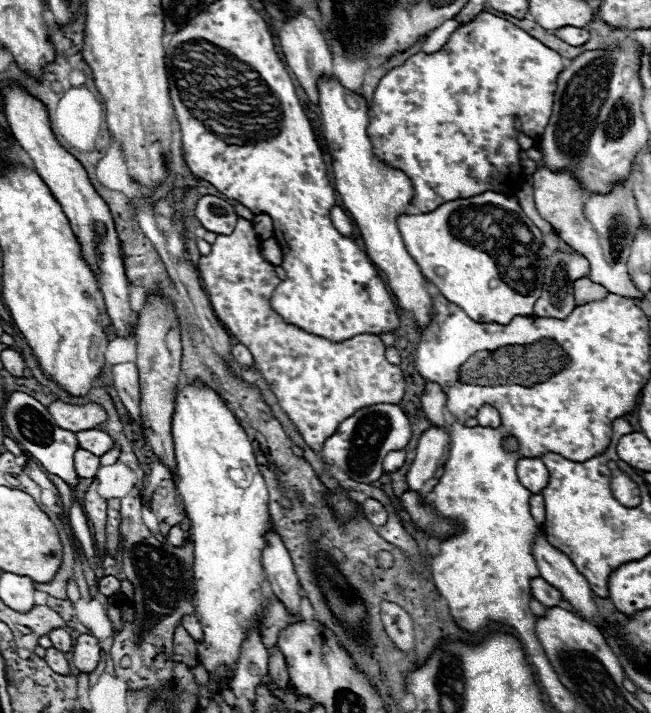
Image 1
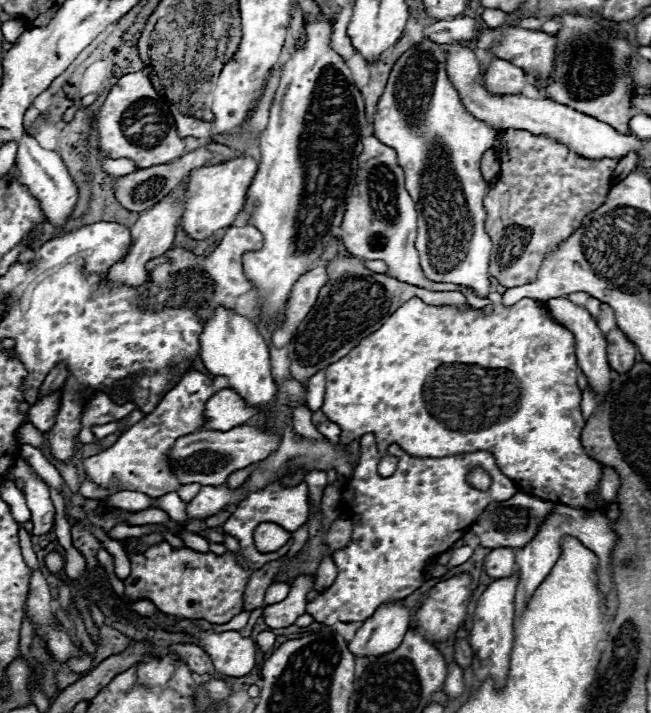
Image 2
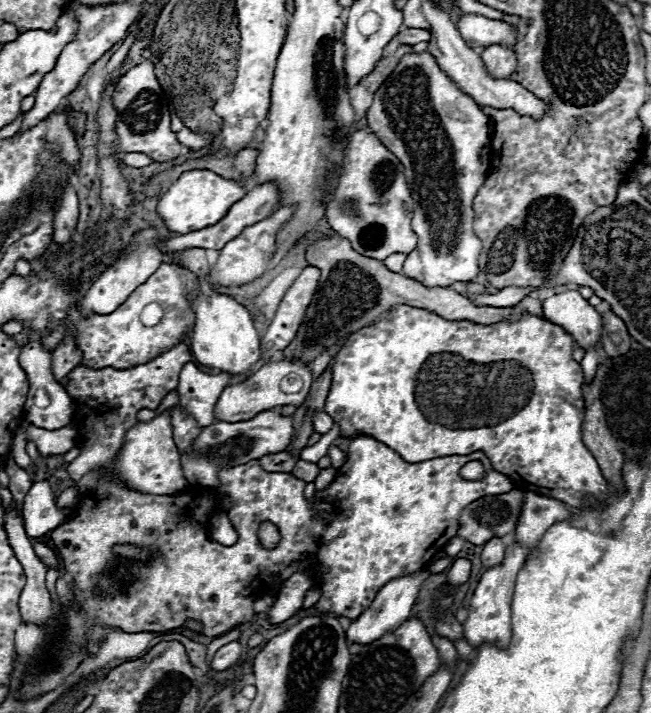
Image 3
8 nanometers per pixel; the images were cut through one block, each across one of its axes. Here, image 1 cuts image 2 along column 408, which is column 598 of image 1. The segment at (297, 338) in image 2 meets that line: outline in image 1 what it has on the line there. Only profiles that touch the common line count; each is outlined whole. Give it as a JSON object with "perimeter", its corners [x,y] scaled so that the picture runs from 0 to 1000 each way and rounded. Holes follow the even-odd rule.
{"perimeter":[[[891,390],[882,396],[882,418],[885,418],[885,426],[903,426],[909,421],[925,421],[928,415],[934,412],[934,407],[922,398],[912,398],[909,393],[903,390]]]}

